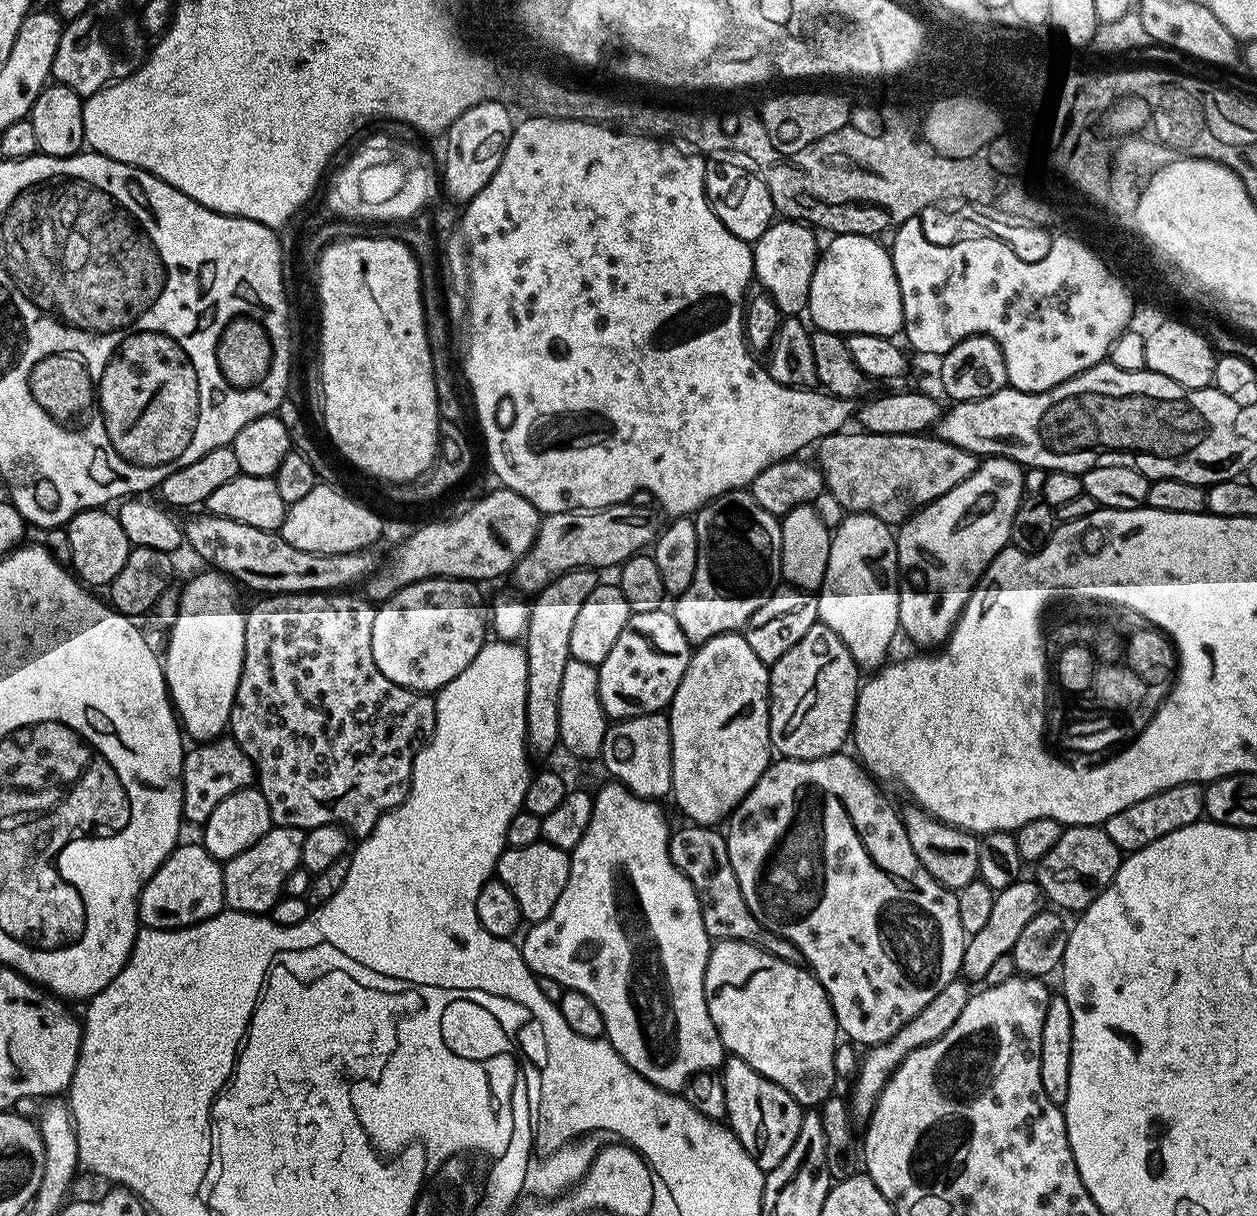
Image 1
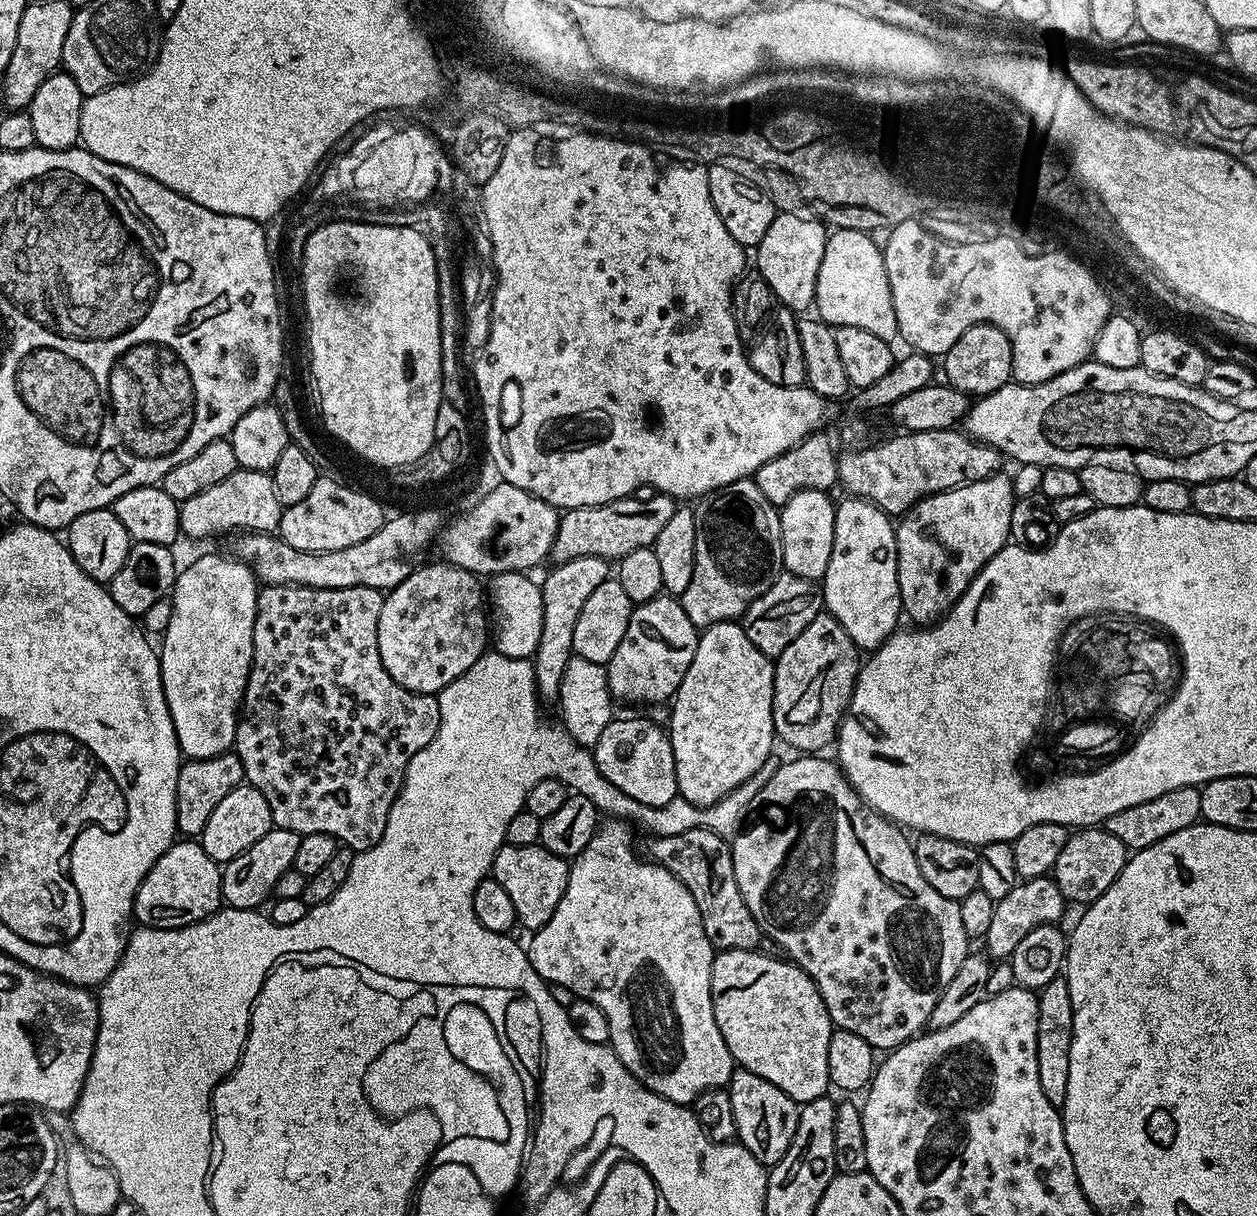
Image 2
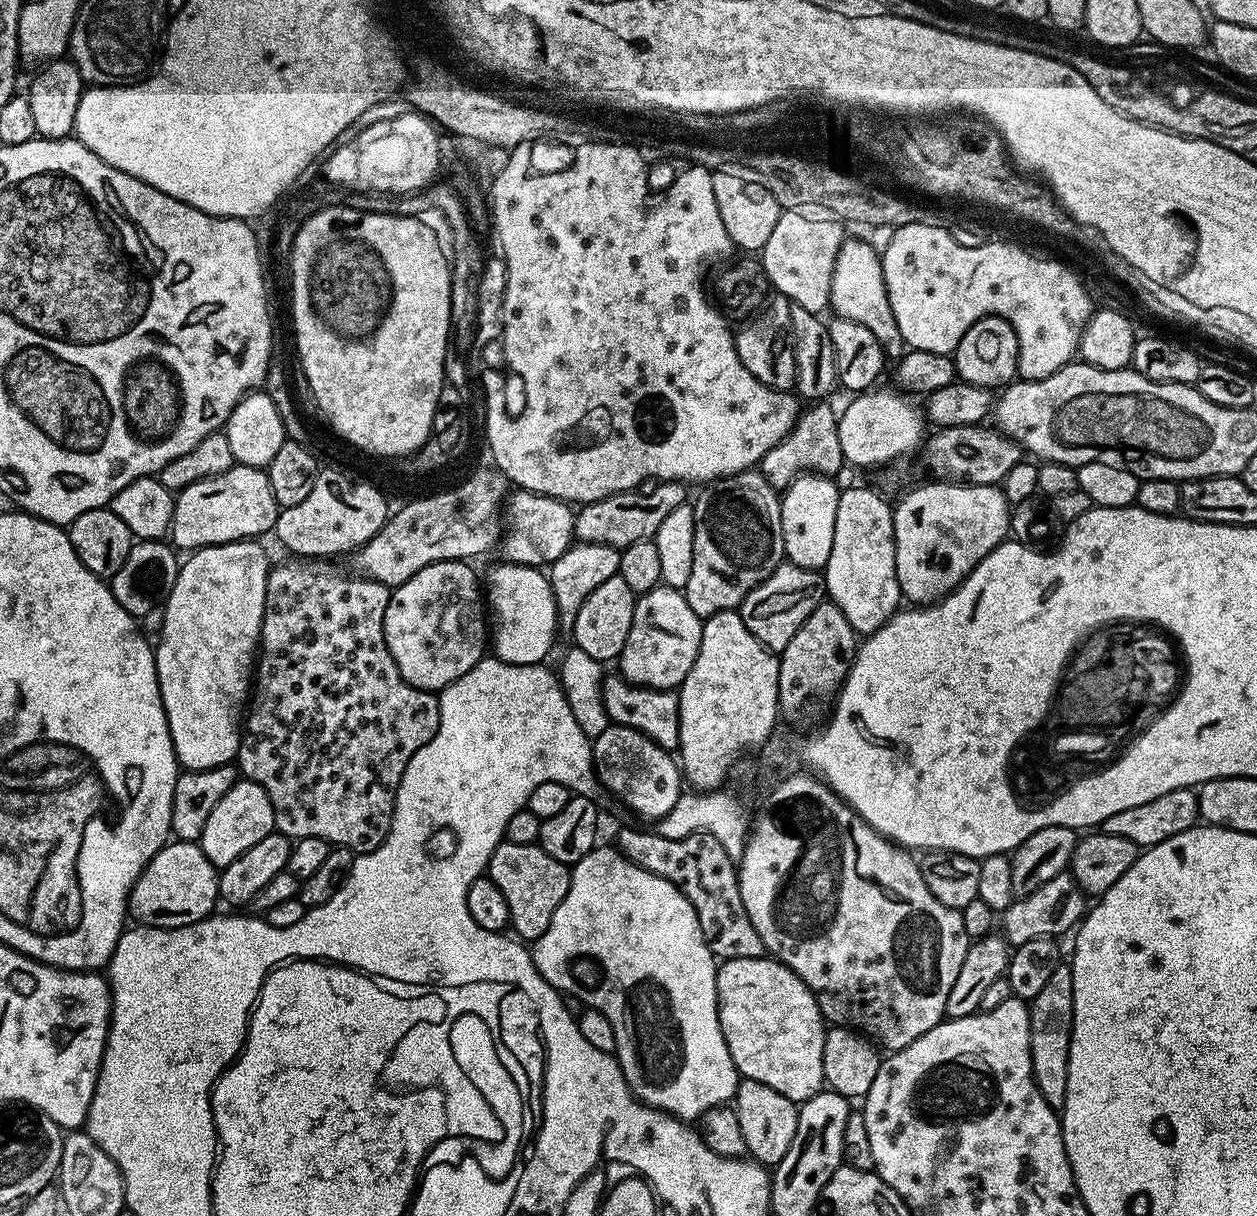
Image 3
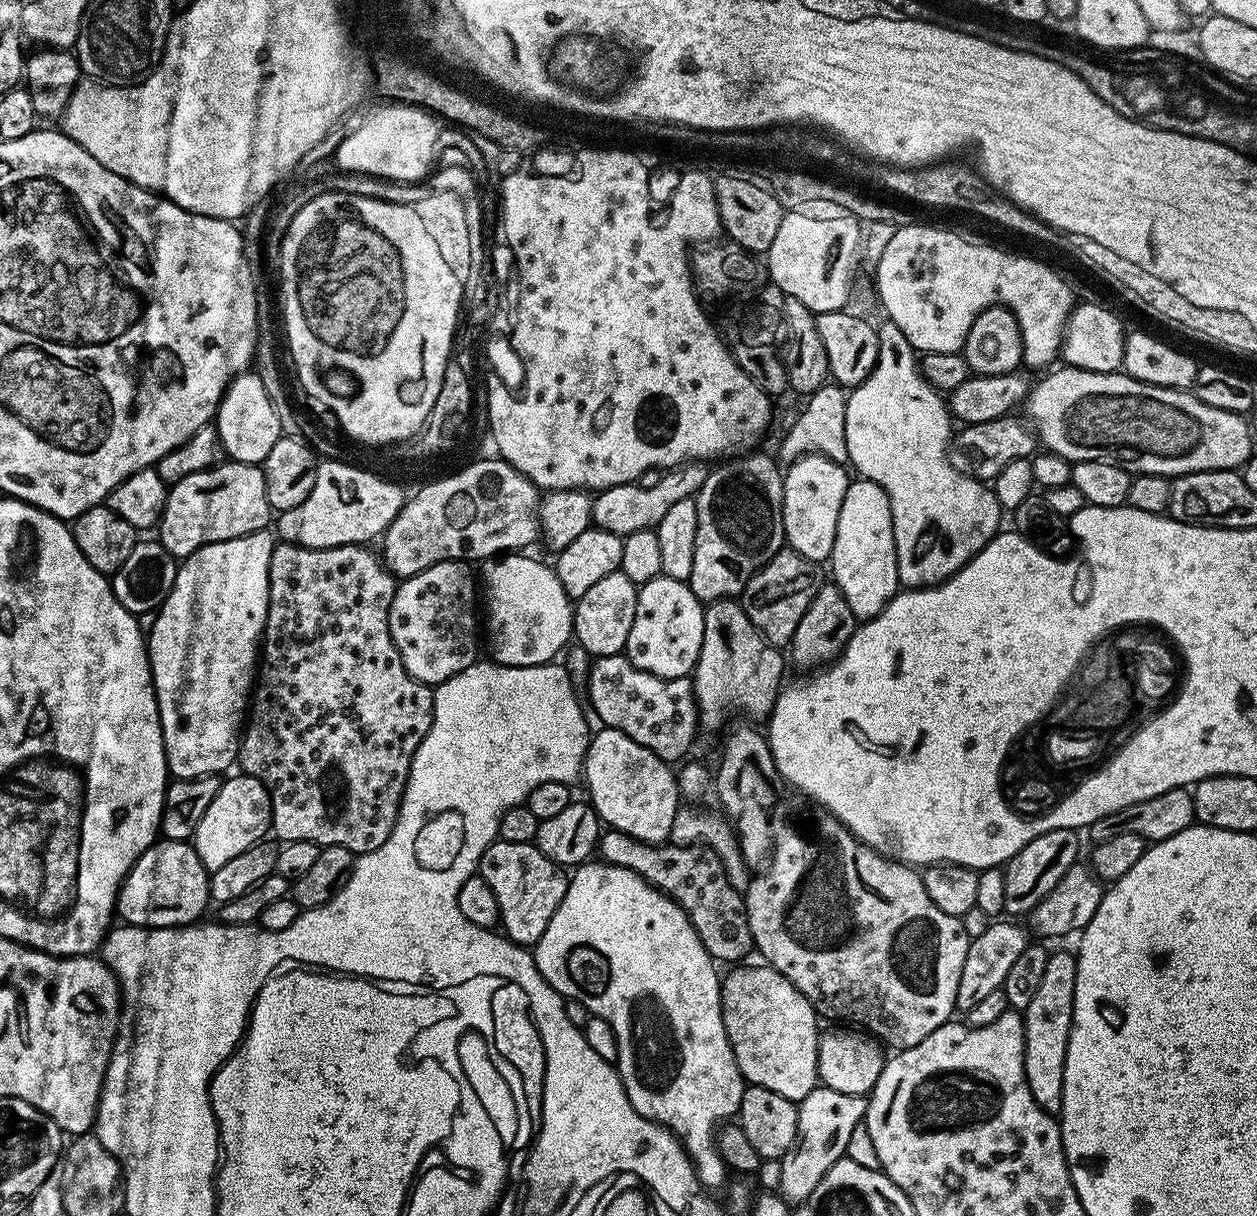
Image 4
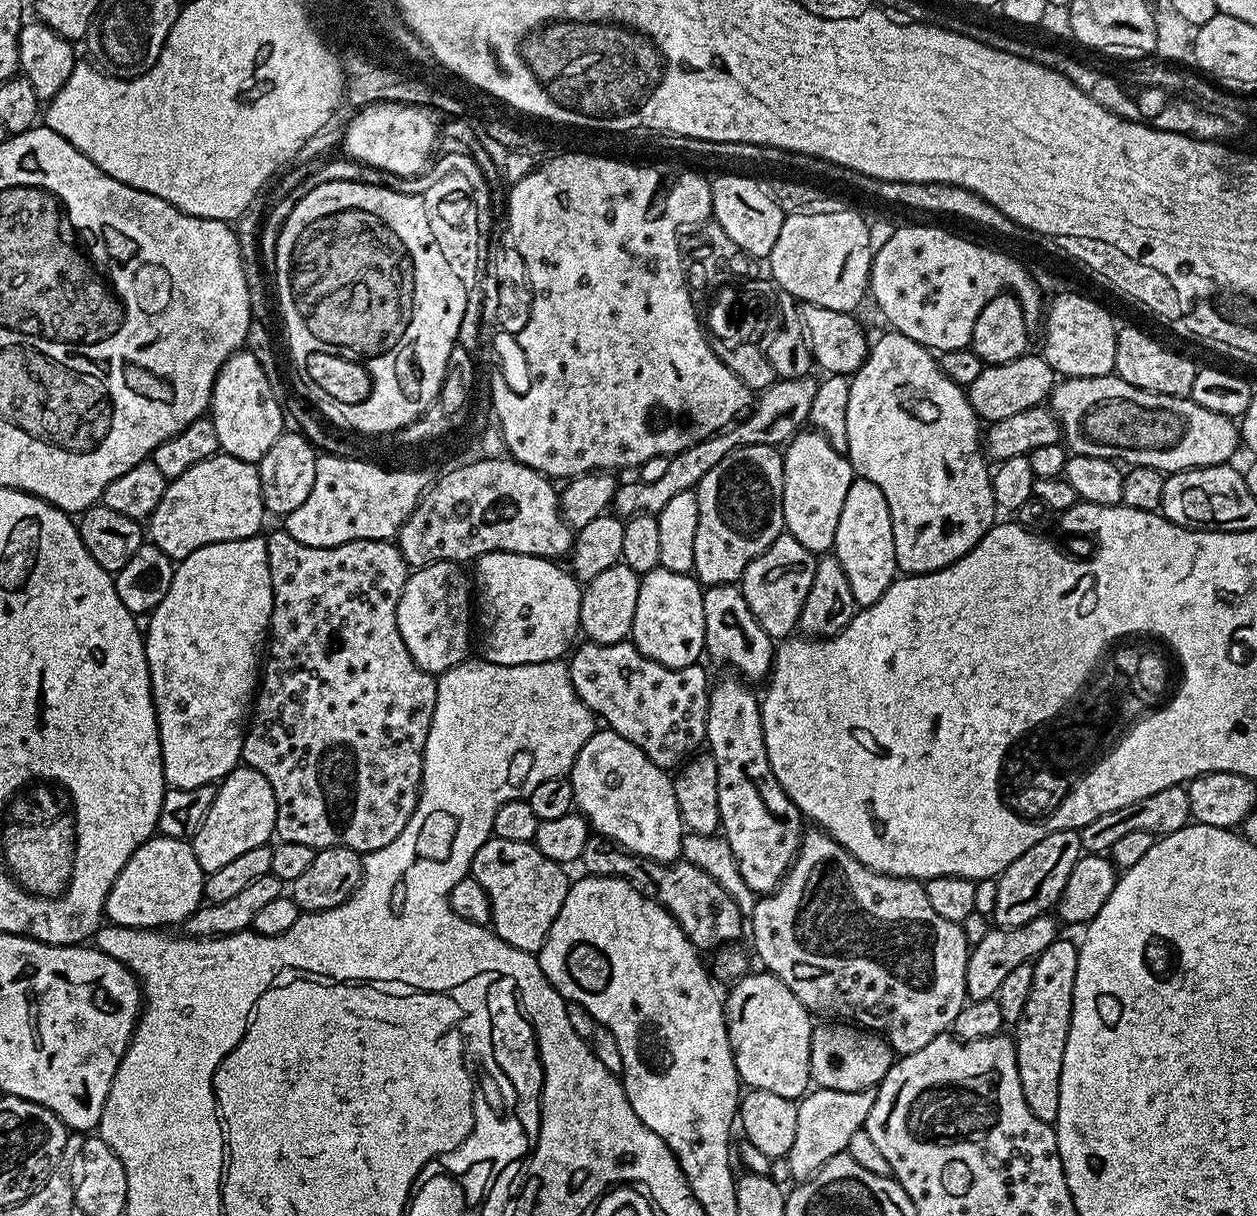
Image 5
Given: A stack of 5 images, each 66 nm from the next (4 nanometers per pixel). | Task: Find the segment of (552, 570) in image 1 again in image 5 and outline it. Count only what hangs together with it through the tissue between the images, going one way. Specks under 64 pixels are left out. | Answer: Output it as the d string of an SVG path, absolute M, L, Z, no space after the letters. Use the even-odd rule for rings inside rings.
M811 375L803 376L797 380L782 380L777 378L769 388L763 389L755 397L750 411L743 418L717 432L715 436L707 436L702 442L682 450L678 455L671 457L669 469L662 478L654 482L634 482L634 484L621 483L616 489L610 505L611 511L621 518L629 516L643 516L645 514L659 514L662 506L675 498L677 494L690 492L697 484L726 458L736 448L742 446L758 446L759 444L787 445L788 441L808 424L810 406L814 406L814 394L817 381Z

